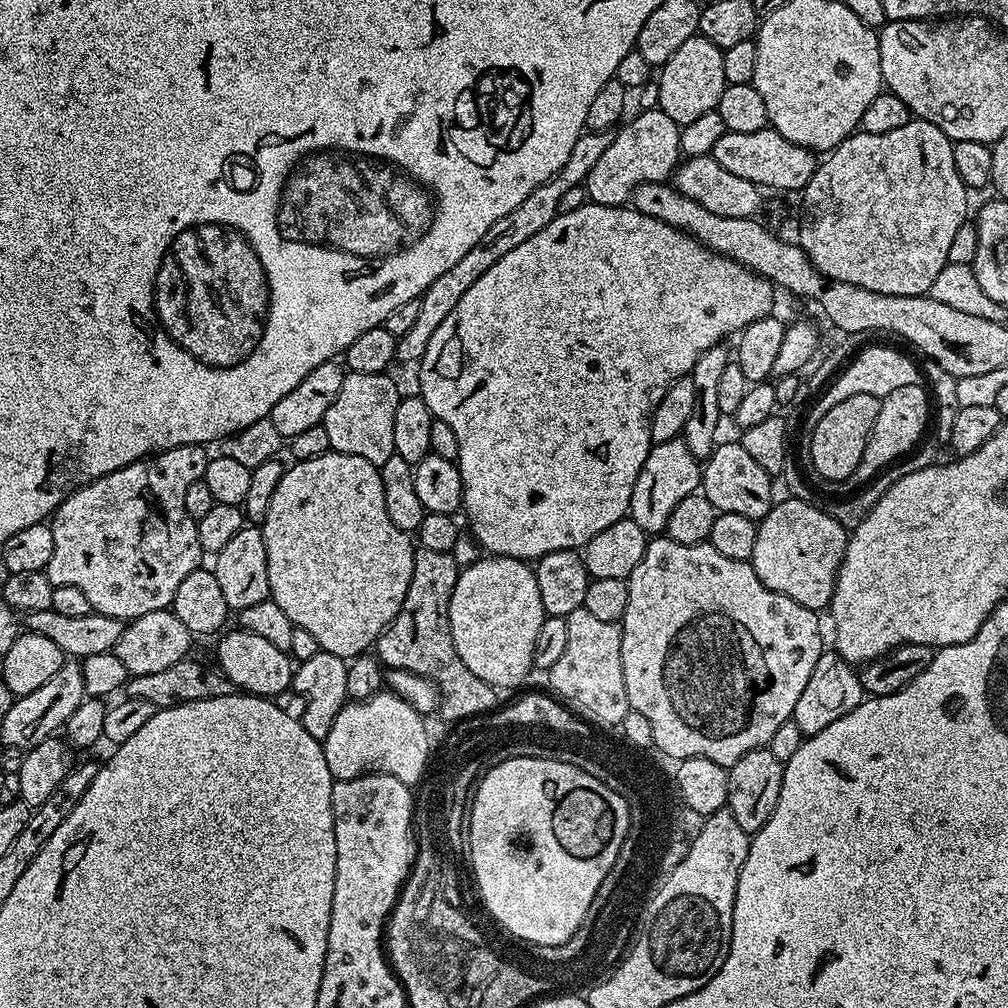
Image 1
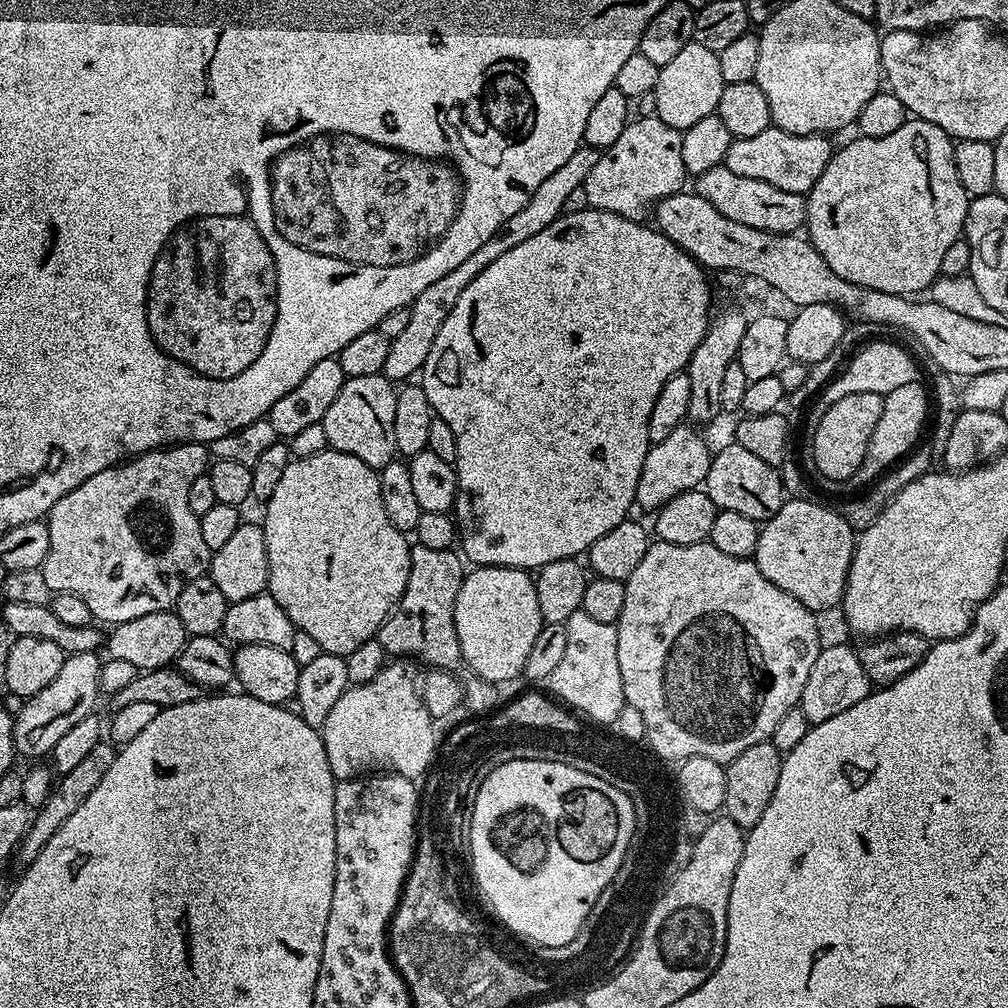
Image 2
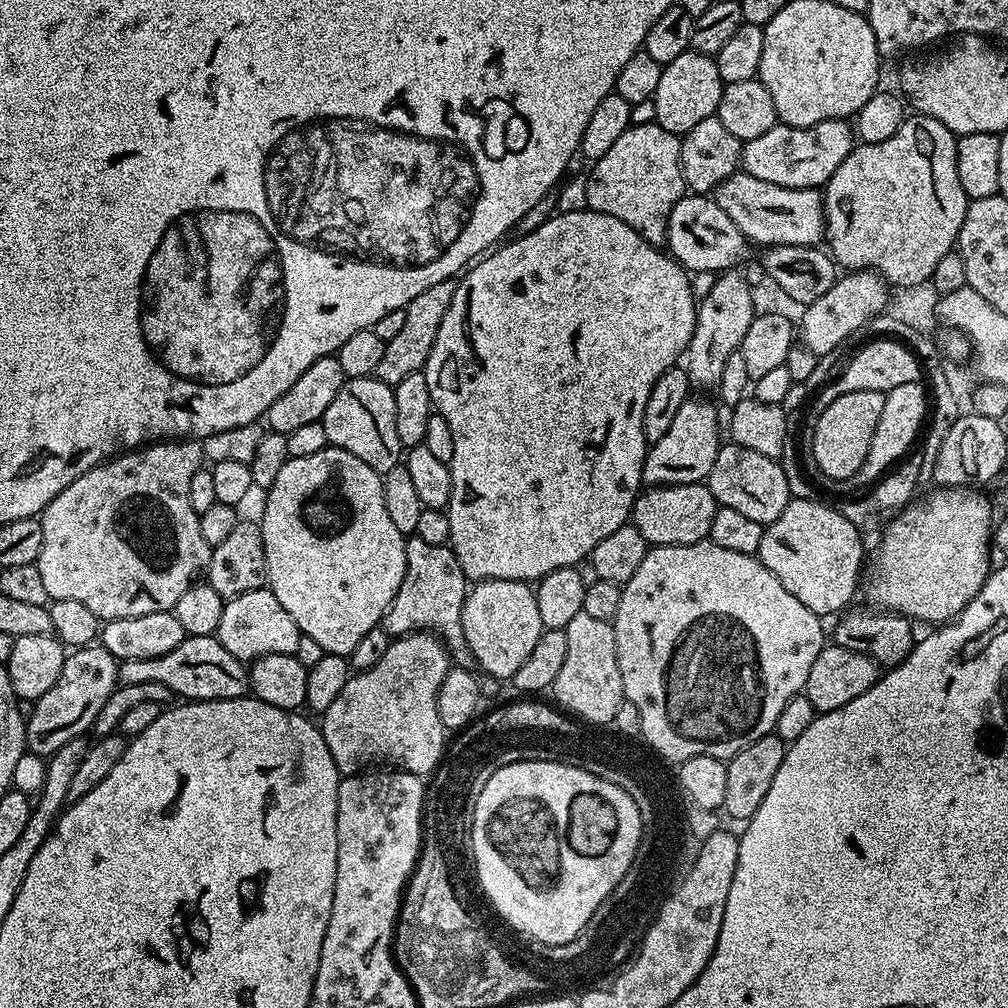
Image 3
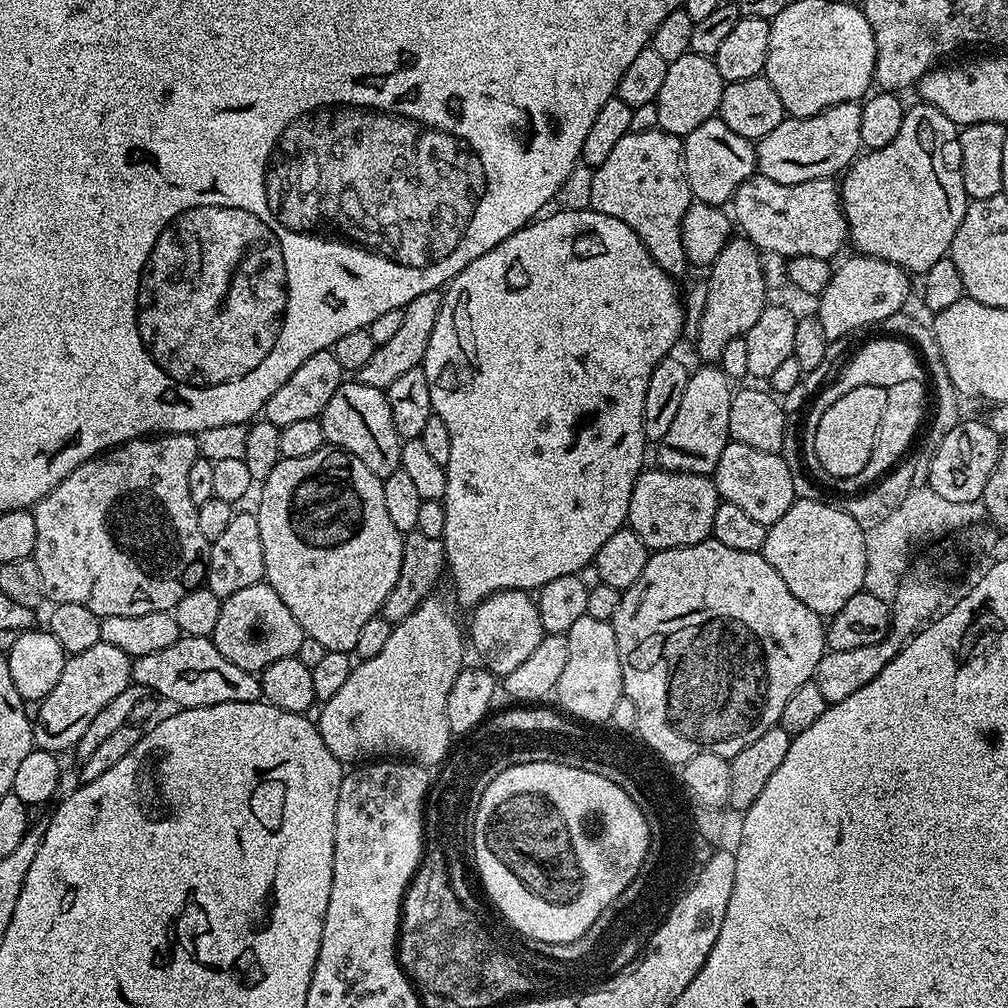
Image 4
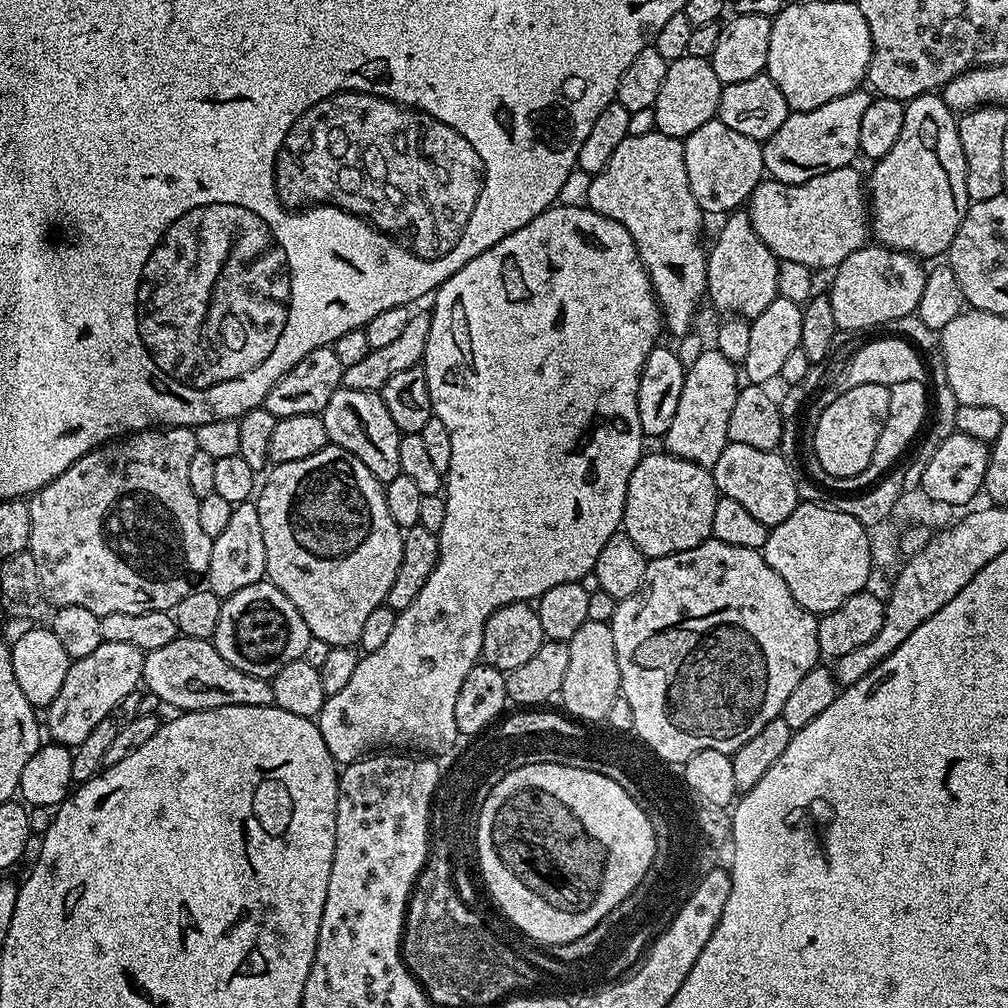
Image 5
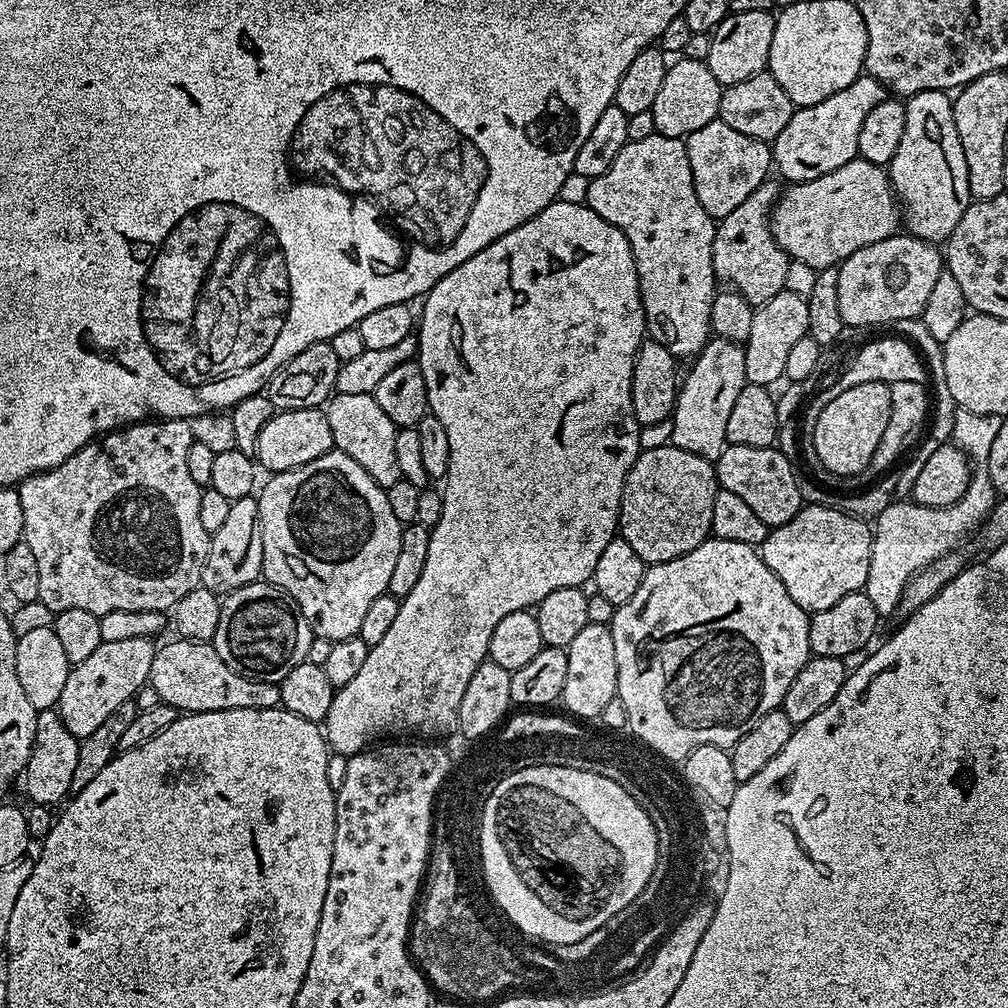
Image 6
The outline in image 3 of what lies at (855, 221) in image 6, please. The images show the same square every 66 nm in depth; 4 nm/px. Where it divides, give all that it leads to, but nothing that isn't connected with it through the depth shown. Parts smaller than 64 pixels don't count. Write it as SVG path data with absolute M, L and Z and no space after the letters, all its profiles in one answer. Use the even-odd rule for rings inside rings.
M738 170L716 185L714 199L734 218L745 241L753 240L759 246L816 246L825 239L824 197L815 188L774 186L774 182L762 182L762 178Z

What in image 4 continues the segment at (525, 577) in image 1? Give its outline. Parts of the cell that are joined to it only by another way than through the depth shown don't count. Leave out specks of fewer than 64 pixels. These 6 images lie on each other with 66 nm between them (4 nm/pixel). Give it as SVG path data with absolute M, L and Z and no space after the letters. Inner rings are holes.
M506 590L495 592L471 609L472 632L470 628L470 644L476 647L481 656L483 667L493 676L502 678L515 670L529 654L538 646L538 642L546 635L542 626L542 618L538 618L535 599L528 592Z

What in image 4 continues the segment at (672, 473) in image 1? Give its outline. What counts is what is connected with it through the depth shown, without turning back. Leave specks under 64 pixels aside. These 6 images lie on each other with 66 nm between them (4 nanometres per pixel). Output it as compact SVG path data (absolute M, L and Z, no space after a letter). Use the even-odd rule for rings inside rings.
M700 366L689 375L686 391L682 393L682 402L678 405L678 414L670 425L666 438L662 438L655 445L655 463L667 472L689 472L699 476L712 476L718 466L718 458L722 458L722 450L730 443L728 427L730 426L730 402L732 401L733 385L728 375L719 366Z

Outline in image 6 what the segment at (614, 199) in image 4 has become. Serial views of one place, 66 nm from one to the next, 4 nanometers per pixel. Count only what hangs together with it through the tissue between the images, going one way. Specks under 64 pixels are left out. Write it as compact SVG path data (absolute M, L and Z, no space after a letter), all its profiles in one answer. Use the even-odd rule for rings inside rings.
M654 134L650 138L629 140L604 176L588 181L588 207L606 222L618 226L630 242L636 276L640 280L640 301L644 307L647 335L677 358L695 358L710 339L710 306L718 291L714 274L714 234L717 221L698 202L694 174L690 174L687 143L681 138Z

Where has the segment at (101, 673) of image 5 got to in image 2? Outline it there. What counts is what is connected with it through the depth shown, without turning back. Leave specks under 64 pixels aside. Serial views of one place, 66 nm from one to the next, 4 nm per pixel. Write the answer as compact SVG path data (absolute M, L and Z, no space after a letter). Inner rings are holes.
M96 652L86 654L65 655L62 662L62 670L54 677L50 686L42 686L38 694L27 697L20 709L15 709L12 725L17 734L24 732L36 732L36 752L40 756L47 757L66 730L77 725L82 718L93 715L96 699L102 696L100 691L100 665L101 657Z

